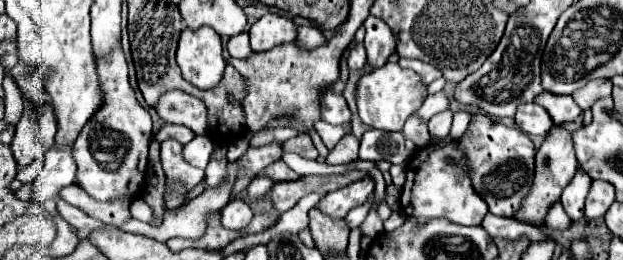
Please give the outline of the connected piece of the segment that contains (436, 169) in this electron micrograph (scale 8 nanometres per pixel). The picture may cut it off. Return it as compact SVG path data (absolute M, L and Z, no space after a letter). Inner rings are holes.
M451 139L441 149L425 147L413 155L413 159L407 163L407 181L401 189L399 203L401 209L413 215L419 223L443 217L457 225L481 225L483 217L489 211L469 181L469 165L465 161L465 153L459 149L459 139ZM443 157L451 157L453 163L443 163Z

